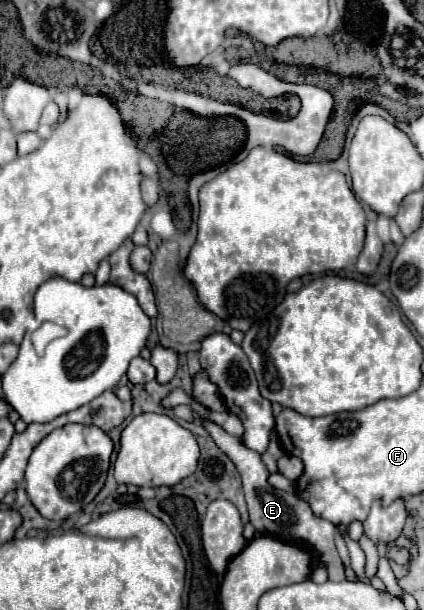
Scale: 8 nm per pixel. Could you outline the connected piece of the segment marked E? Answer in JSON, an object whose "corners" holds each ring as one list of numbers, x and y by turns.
{"corners":[[204,418,204,428,206,432,212,436,212,440,216,442,216,446,228,454,228,458,236,464,242,484,244,484,244,494,246,494,246,504,250,510,250,522,256,526,258,532,266,532,266,534,274,534,276,538,284,540,284,542,302,542,306,546,312,546,314,552,320,556,322,564,328,570,328,578,330,580,344,580,344,566,342,560,336,552,334,546,334,532,336,526,320,516,316,516,310,508,310,504,306,500,300,500,296,494,288,494,284,490,274,488,268,482,270,470,266,468,266,464,262,462,262,456,258,452,252,452,250,448,244,448,244,444,240,444,238,436,232,436,228,432,224,432,222,426,218,426,214,420]]}

